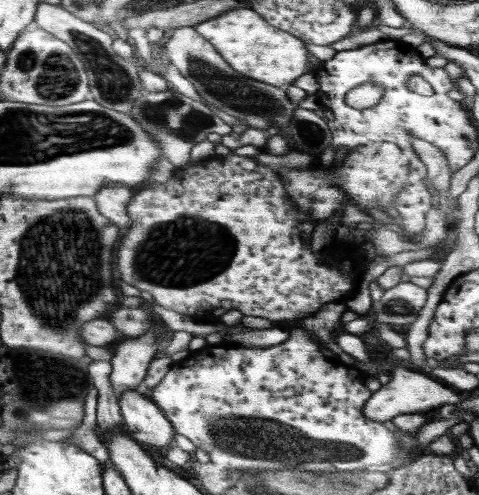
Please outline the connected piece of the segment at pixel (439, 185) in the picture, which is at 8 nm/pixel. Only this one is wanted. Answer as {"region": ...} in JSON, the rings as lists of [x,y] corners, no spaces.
{"region":[[[425,140],[412,141],[412,146],[416,150],[419,159],[424,162],[427,168],[427,180],[434,185],[435,196],[443,195],[448,190],[451,181],[451,170],[445,158],[444,151],[435,147],[432,143]]]}

